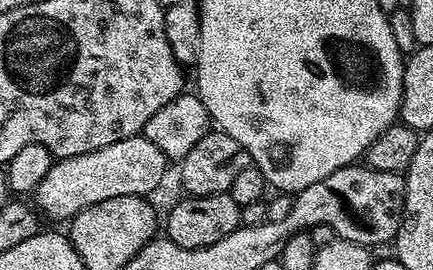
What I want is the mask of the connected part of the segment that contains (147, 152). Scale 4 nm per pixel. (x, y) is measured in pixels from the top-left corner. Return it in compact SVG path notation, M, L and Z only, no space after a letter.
M142 136L118 140L114 144L106 144L106 148L91 150L82 156L53 161L49 172L34 191L35 205L45 219L72 220L78 212L100 206L102 200L114 200L114 196L152 196L159 188L168 166L169 158L158 152L150 140Z

